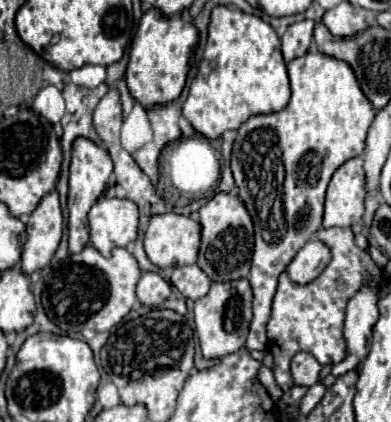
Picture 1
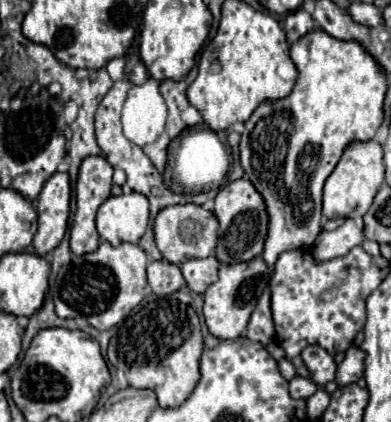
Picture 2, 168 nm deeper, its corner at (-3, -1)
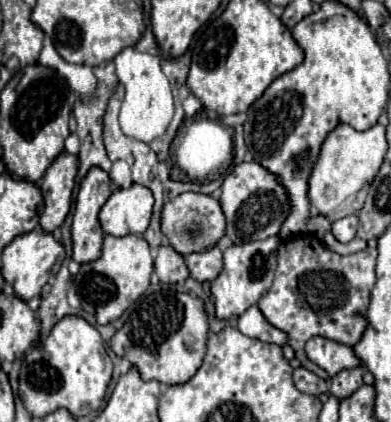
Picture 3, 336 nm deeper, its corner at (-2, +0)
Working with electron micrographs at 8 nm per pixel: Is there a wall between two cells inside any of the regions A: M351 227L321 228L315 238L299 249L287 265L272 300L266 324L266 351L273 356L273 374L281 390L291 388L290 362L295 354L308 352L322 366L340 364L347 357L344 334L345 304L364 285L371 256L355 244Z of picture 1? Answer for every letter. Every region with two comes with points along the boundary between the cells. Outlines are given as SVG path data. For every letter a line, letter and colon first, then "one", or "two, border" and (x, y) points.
A: two, border (314, 238), (329, 250), (329, 261), (325, 267), (303, 285), (292, 281), (286, 271)

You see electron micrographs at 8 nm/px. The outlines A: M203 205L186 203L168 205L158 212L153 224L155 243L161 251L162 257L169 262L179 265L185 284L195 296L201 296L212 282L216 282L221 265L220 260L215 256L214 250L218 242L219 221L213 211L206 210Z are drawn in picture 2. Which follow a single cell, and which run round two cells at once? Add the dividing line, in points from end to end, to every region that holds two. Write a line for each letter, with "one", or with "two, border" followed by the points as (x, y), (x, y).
A: two, border (213, 254), (205, 257), (187, 258), (179, 265)

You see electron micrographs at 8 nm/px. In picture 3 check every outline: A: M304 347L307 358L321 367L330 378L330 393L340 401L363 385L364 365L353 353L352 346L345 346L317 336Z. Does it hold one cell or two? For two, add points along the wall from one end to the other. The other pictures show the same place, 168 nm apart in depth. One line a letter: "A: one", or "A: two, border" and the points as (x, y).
A: two, border (361, 365), (343, 369), (330, 378)

